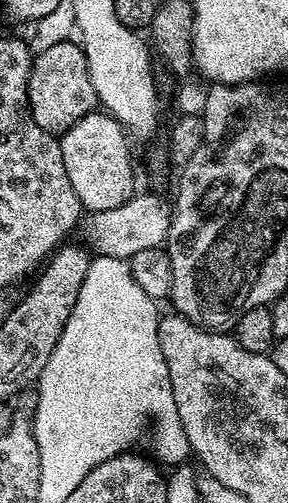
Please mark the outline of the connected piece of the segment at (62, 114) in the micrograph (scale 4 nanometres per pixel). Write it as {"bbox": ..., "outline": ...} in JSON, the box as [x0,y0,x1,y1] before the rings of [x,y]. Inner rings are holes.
{"bbox":[27,42,99,137],"outline":[[[78,42],[51,43],[31,60],[31,72],[27,82],[27,104],[33,121],[49,134],[62,137],[69,128],[77,125],[81,117],[99,107],[99,98],[89,81],[89,65]]]}

